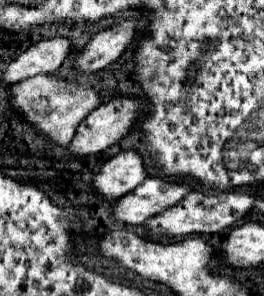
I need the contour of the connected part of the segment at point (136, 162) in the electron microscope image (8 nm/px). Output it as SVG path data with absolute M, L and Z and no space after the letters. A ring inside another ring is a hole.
M125 150L109 158L101 166L101 170L91 180L91 190L103 200L115 200L121 198L125 192L133 190L143 180L145 168L141 156L133 150Z

